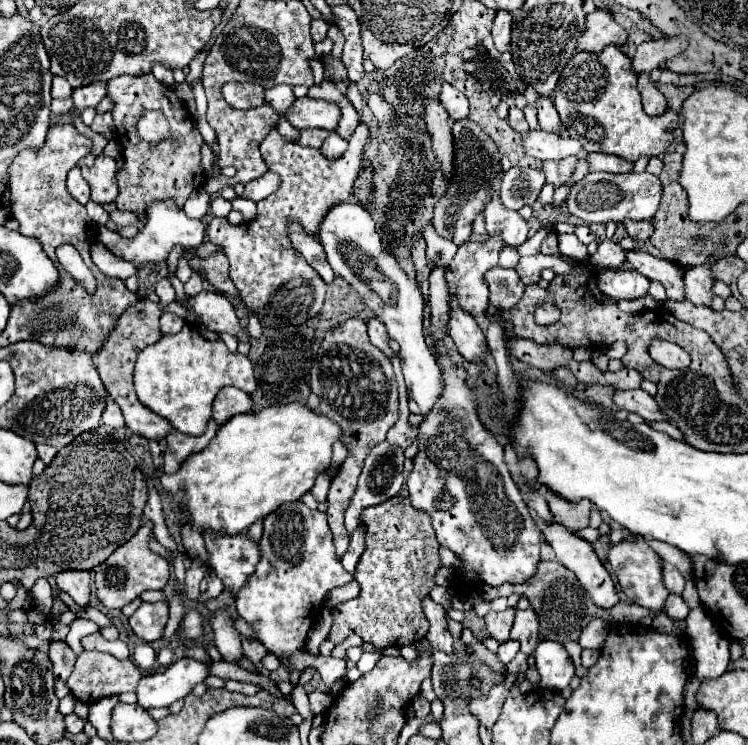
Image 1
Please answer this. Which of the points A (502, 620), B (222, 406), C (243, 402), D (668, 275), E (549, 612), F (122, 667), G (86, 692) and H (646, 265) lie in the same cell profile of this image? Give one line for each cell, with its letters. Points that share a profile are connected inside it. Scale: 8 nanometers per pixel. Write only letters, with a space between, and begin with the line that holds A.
A
B C
D H
E
F G

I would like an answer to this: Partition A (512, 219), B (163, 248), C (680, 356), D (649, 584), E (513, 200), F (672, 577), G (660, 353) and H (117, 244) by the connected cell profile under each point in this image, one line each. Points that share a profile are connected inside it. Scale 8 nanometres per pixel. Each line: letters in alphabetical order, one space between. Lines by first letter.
A
B H
C G
D
E
F

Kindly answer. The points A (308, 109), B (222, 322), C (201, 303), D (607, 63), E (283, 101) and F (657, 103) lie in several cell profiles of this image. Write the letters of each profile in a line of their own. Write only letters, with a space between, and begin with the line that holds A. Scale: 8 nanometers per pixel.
A
B C
D
E
F

